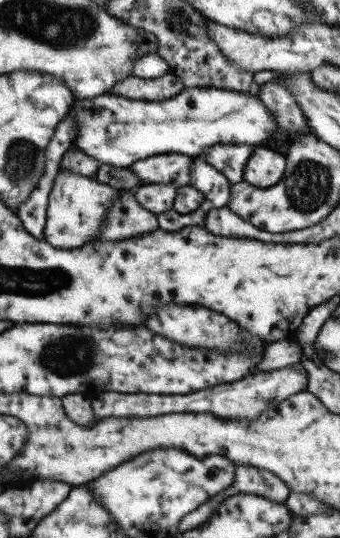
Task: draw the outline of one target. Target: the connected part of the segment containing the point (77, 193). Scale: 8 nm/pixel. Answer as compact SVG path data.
M58 169L48 194L46 221L43 227L44 241L53 248L63 250L83 247L85 243L96 238L115 196L117 190L114 187L97 182L93 177Z

